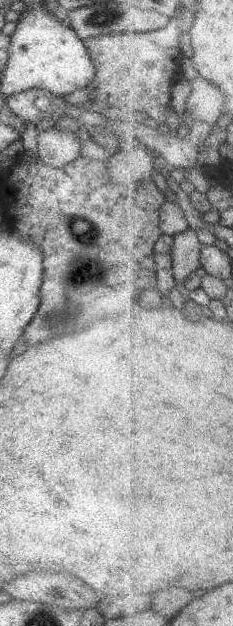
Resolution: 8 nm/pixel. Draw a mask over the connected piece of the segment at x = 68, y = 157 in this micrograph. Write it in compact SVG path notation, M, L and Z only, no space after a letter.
M55 125L36 135L37 159L50 167L62 167L80 156L76 133Z

